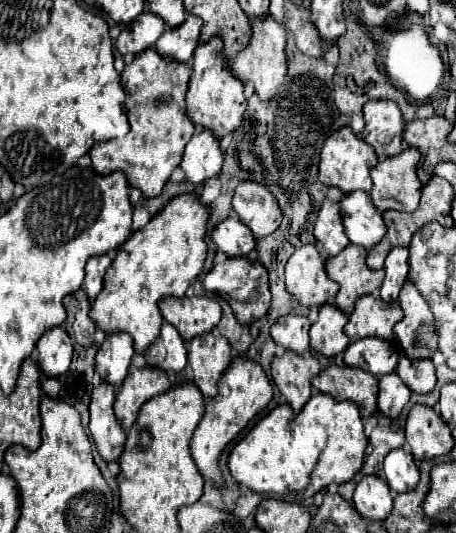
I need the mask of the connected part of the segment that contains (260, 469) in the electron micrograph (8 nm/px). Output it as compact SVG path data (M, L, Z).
M316 393L298 415L288 405L280 405L258 421L230 451L228 469L240 485L256 493L288 493L306 487L303 496L311 497L333 483L350 481L360 471L366 441L356 403L338 403L330 395Z

